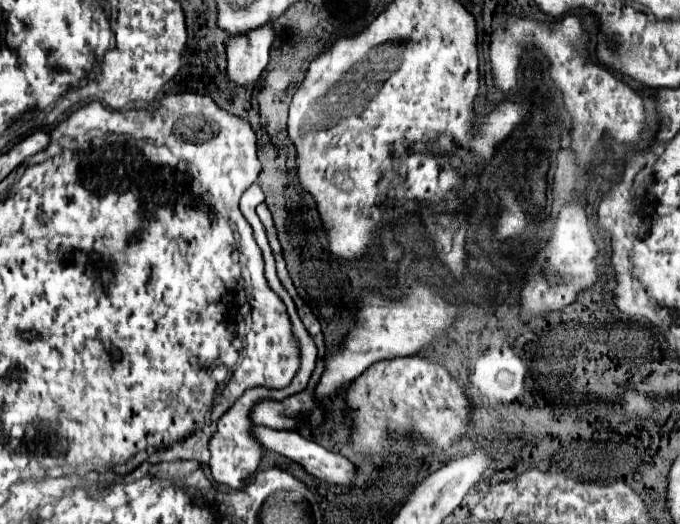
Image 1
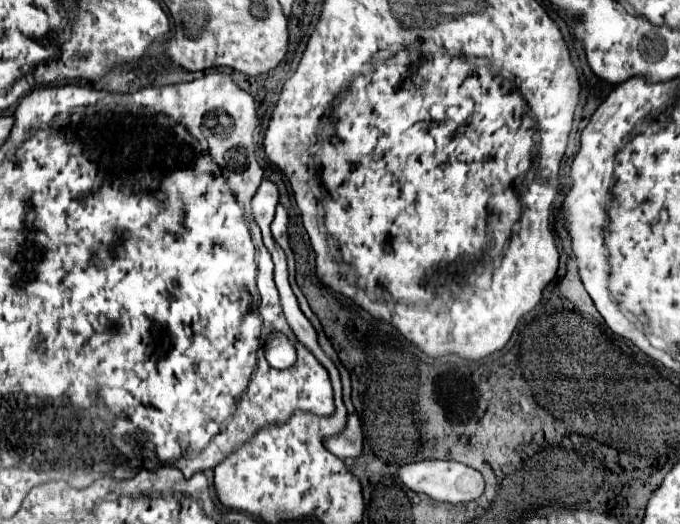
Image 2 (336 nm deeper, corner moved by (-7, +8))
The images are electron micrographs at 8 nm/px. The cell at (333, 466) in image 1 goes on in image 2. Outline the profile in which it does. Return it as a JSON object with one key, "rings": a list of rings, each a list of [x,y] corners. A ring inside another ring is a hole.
{"rings":[[[421,461],[421,463],[411,463],[399,469],[399,477],[403,479],[403,483],[417,491],[417,493],[425,493],[437,501],[449,501],[449,503],[469,503],[475,501],[483,495],[485,491],[485,479],[477,469],[471,469],[463,463],[457,461]]]}

